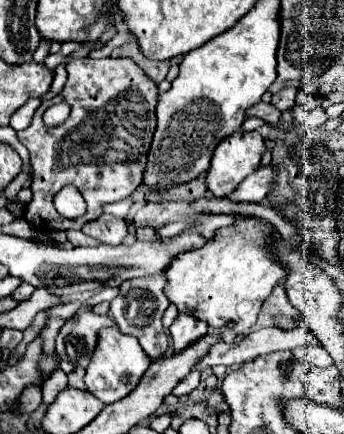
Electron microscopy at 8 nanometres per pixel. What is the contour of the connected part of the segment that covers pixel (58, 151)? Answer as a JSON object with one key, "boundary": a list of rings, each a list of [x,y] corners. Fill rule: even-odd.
{"boundary":[[[81,57],[71,59],[65,69],[69,73],[65,89],[49,103],[41,103],[31,125],[17,131],[17,139],[29,149],[33,165],[33,201],[27,205],[25,215],[35,215],[35,223],[47,223],[47,231],[81,229],[85,221],[97,219],[103,213],[103,203],[115,203],[129,197],[141,185],[147,151],[157,123],[157,85],[133,59]],[[59,101],[71,105],[71,115],[59,127],[47,129],[41,115],[49,105]],[[53,143],[59,143],[59,147],[53,147]],[[65,185],[75,185],[85,197],[87,213],[79,219],[67,219],[53,207],[53,197]]]}

